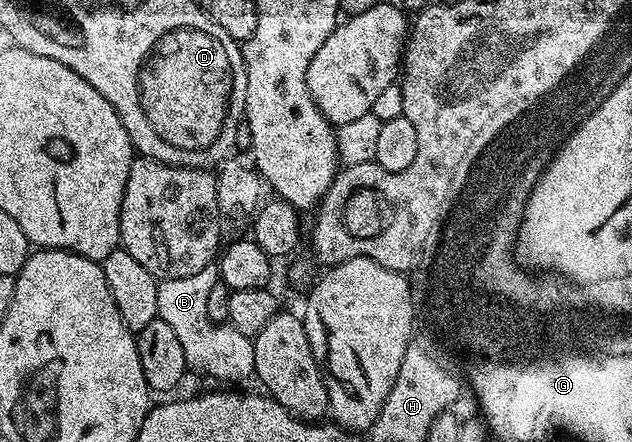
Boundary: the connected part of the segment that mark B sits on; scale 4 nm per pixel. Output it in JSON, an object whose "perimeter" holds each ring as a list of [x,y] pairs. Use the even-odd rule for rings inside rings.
{"perimeter":[[[216,263],[208,264],[196,274],[167,279],[158,283],[158,319],[171,326],[182,343],[186,365],[223,382],[241,382],[255,374],[254,344],[250,337],[235,330],[228,322],[215,324],[207,315],[208,291],[219,282]]]}

